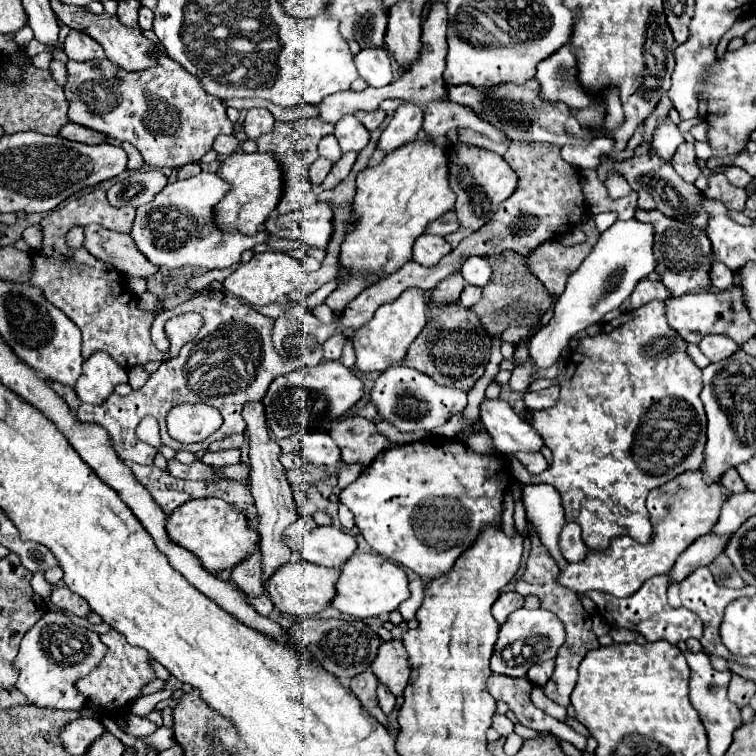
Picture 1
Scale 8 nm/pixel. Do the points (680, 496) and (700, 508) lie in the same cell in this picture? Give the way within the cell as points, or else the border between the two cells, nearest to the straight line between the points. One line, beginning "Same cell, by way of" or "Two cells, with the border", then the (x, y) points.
Same cell, by way of (690, 501)

